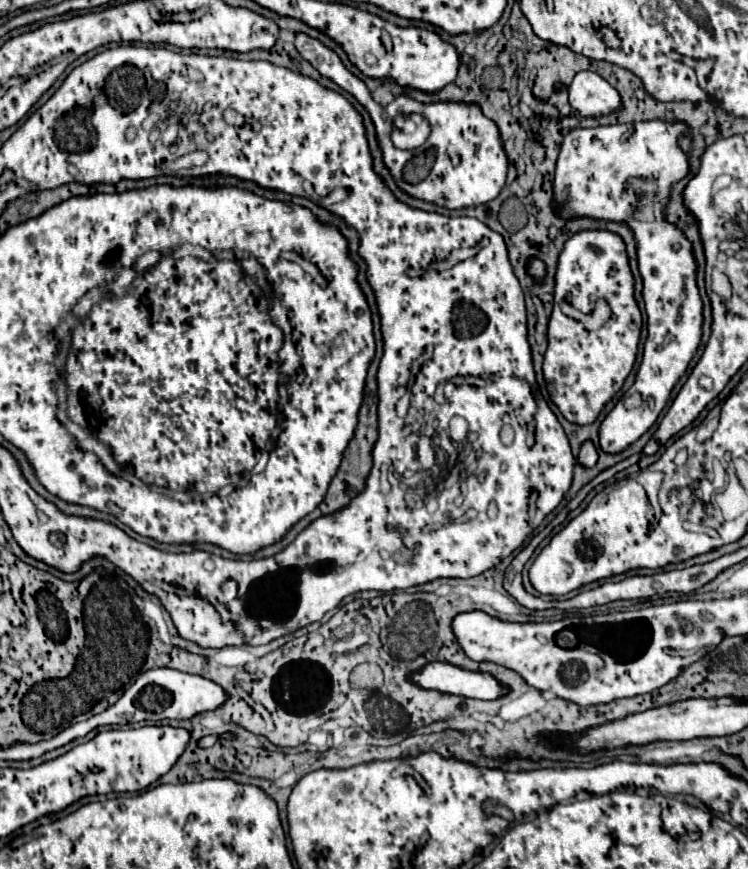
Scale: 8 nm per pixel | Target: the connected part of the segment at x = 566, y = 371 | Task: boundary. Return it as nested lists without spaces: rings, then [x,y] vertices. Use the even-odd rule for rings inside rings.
[[[588,231],[576,233],[566,241],[556,271],[554,287],[554,313],[550,317],[548,351],[544,355],[544,377],[548,381],[550,399],[558,405],[560,413],[578,425],[592,423],[612,395],[622,387],[632,371],[638,351],[638,335],[642,329],[642,315],[634,299],[634,277],[628,267],[624,241],[614,233]],[[598,297],[606,297],[612,317],[598,331],[578,329],[578,321],[566,317],[558,303],[566,301],[578,311],[592,311]]]

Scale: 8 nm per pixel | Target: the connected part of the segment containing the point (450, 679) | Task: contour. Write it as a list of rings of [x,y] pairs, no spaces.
[[[432,661],[426,663],[420,671],[410,673],[410,681],[422,689],[440,691],[446,695],[462,695],[472,699],[500,699],[508,695],[508,687],[504,687],[494,675],[482,671],[464,671],[452,663]]]

